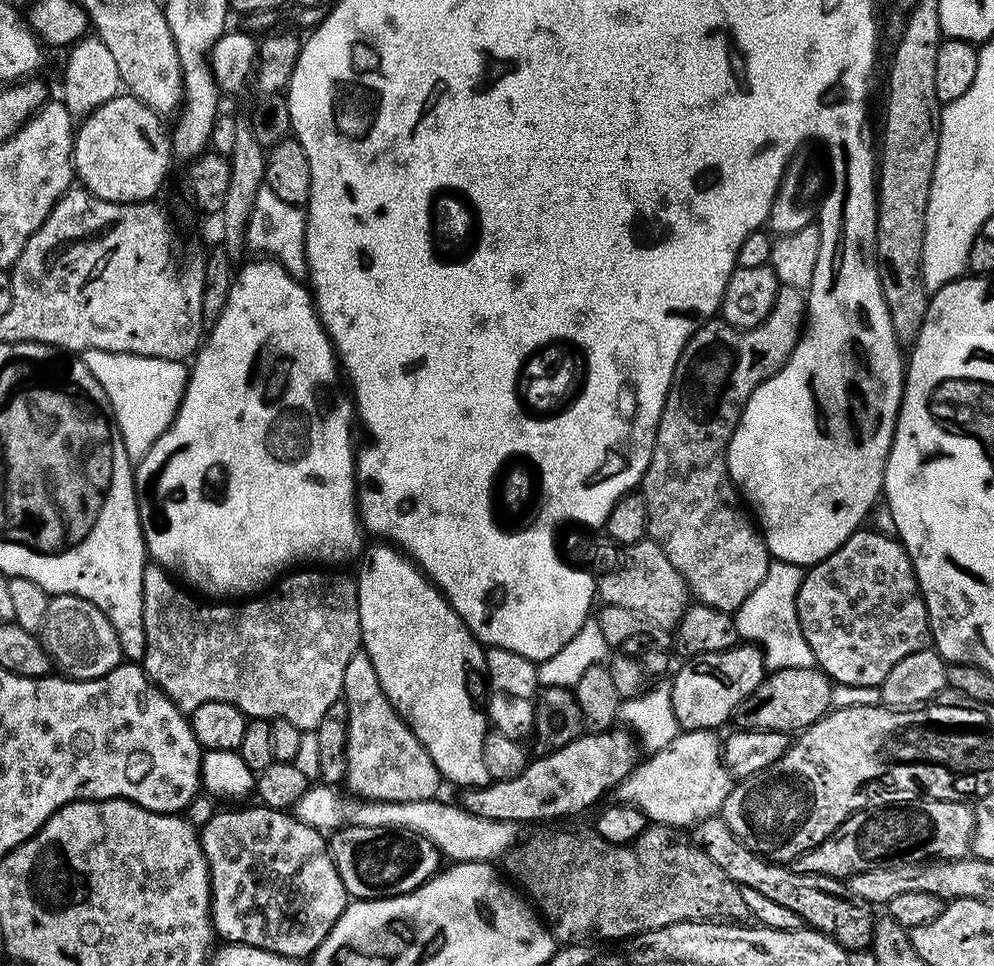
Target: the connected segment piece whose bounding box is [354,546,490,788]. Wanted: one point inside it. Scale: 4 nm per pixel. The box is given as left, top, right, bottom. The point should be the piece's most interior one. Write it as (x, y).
(425, 656)

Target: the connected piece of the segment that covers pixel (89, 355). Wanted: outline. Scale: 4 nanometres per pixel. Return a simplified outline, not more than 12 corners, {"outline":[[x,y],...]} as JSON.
{"outline":[[89,348],[139,462],[184,399],[185,365]]}

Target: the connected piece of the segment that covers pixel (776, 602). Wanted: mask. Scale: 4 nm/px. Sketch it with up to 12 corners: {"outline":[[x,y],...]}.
{"outline":[[773,561],[733,613],[767,671],[816,664],[798,626],[803,571]]}

